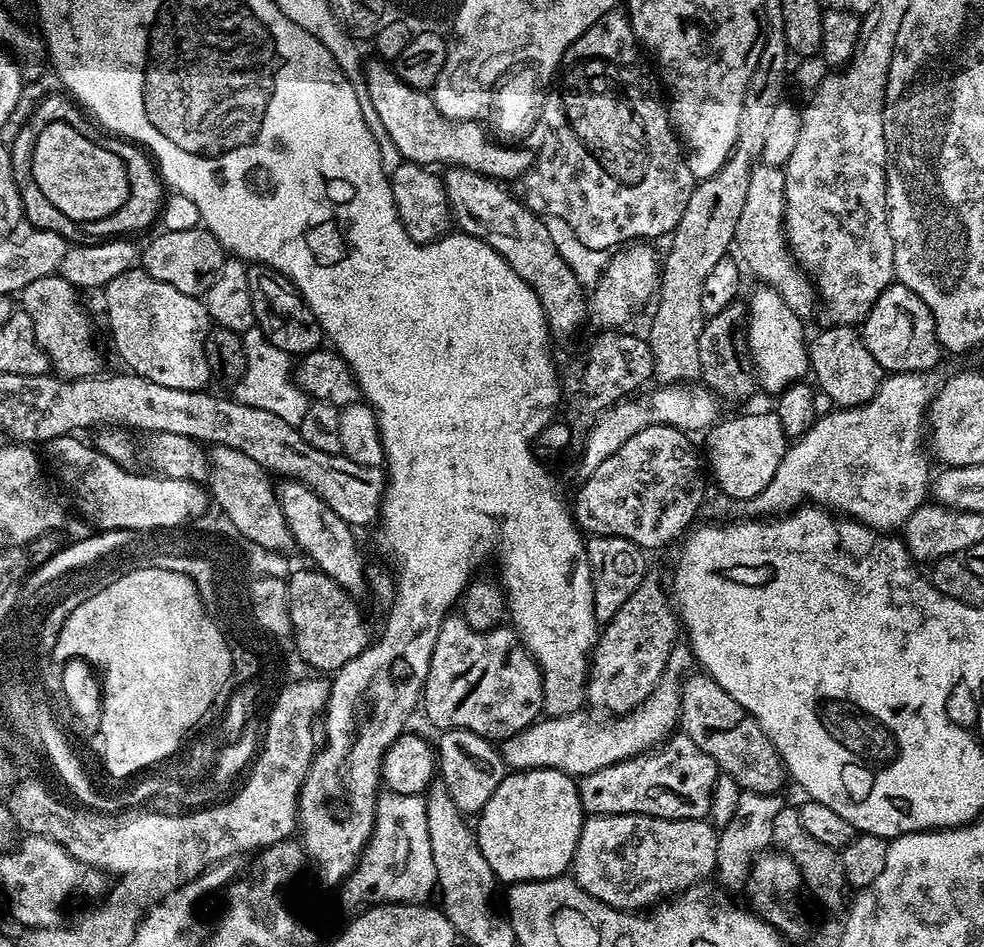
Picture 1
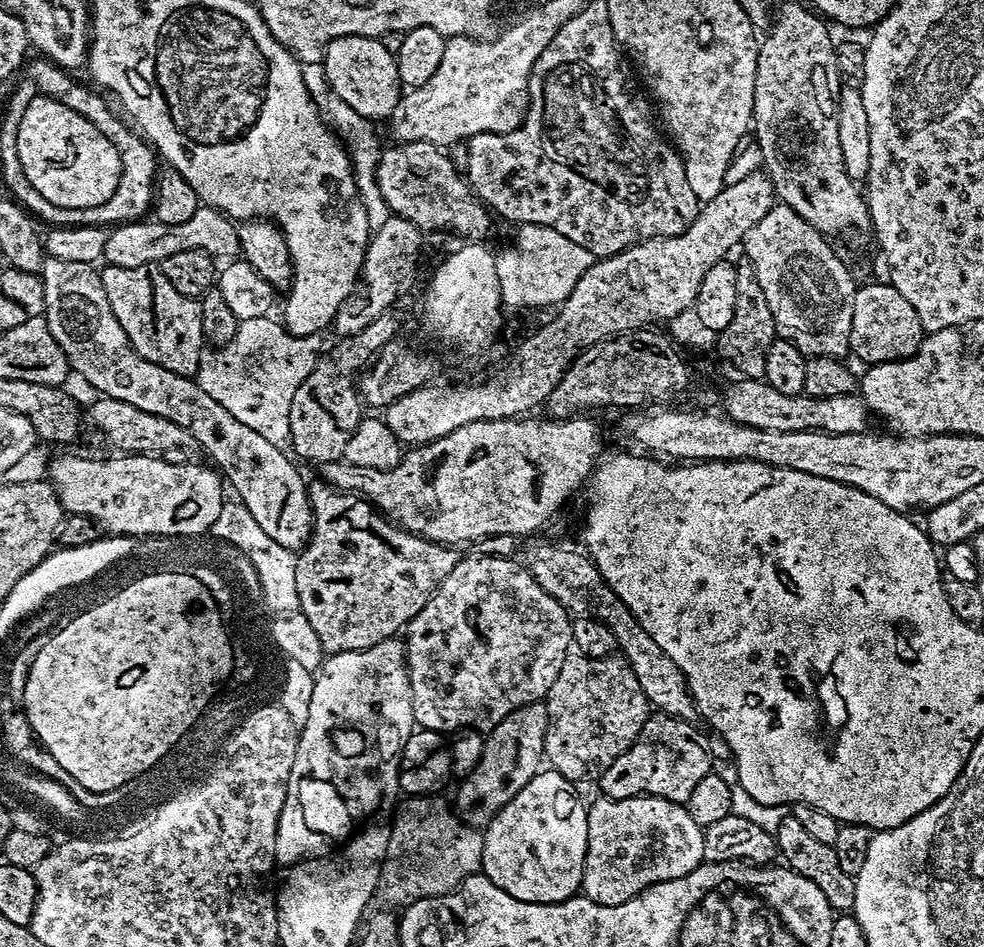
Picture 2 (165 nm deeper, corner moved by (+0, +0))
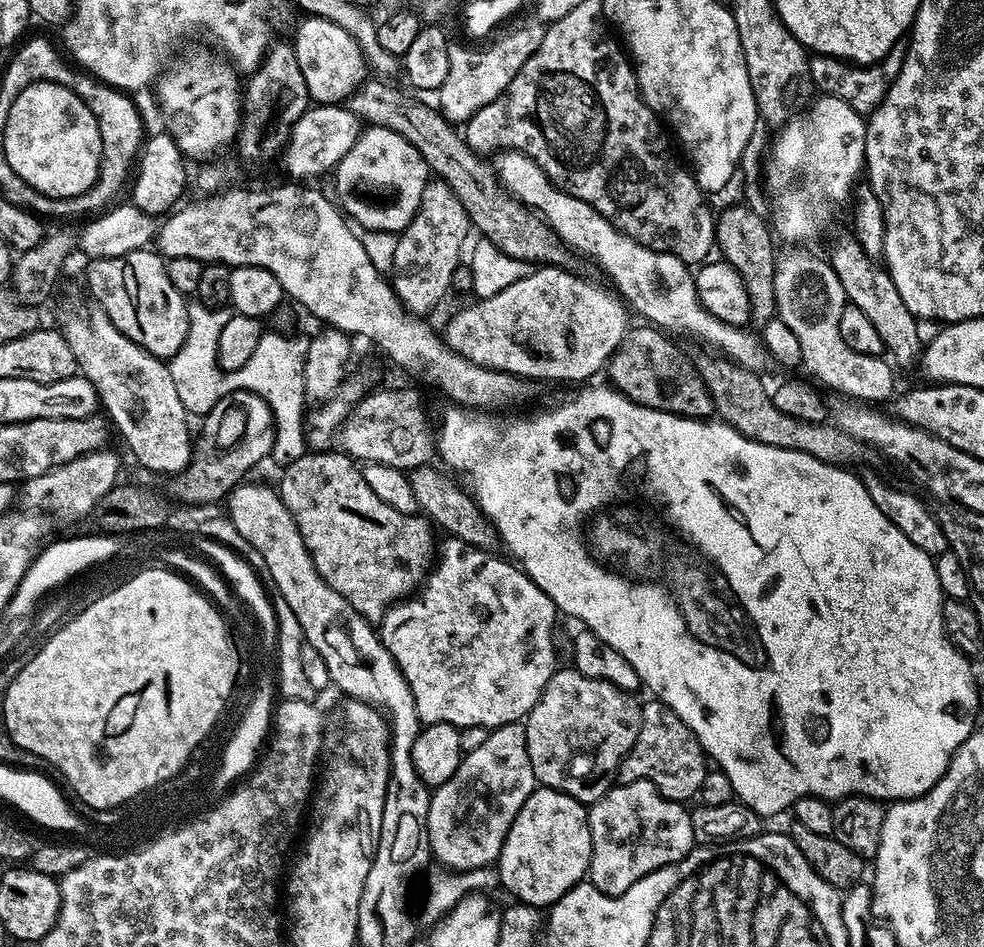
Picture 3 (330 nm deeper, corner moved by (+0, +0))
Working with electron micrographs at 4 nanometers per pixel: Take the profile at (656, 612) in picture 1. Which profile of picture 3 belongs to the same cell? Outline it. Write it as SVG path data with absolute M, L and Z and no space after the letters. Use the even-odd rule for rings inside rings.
M561 667L550 678L550 682L545 686L543 694L538 698L538 702L530 709L526 717L526 723L523 725L523 732L526 734L526 750L530 754L528 764L534 766L534 774L536 775L537 785L545 788L556 788L560 792L570 794L581 804L591 806L597 800L603 798L607 792L617 783L617 773L620 771L620 764L624 760L624 756L634 746L634 742L638 738L638 730L640 729L640 709L641 705L636 704L636 696L623 692L618 686L614 686L605 680L591 680L586 678L586 674L576 671L575 667Z

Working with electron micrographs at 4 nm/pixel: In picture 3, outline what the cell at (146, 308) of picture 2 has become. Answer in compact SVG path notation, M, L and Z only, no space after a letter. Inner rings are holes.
M139 248L136 252L122 254L118 258L91 261L87 266L88 288L93 296L91 299L106 313L110 322L114 322L114 326L118 326L118 330L126 334L126 338L130 338L138 346L165 362L171 360L174 354L178 354L182 342L186 342L190 304L183 294L174 290L174 282L170 282L166 274L165 257L161 256L159 251Z

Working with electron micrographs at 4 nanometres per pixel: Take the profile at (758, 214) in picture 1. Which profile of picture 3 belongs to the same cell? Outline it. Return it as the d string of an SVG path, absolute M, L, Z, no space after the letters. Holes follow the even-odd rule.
M806 248L788 251L792 252L777 257L774 278L776 311L777 317L789 326L801 343L801 367L841 397L864 404L889 401L896 392L893 365L881 355L858 354L842 341L841 322L847 296L831 263Z

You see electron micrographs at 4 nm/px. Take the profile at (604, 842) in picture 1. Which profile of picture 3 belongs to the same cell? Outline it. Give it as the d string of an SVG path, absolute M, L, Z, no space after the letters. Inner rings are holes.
M639 780L629 784L617 783L603 798L591 805L588 808L588 825L592 853L587 879L594 887L607 896L620 896L630 890L634 882L646 878L646 874L660 872L671 864L679 865L680 860L686 858L686 854L690 854L697 843L694 838L692 813L680 803L679 799L663 796L648 780Z

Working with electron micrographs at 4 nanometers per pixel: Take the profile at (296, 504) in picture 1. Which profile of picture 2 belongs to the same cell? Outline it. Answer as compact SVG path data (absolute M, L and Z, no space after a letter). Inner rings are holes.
M49 256L44 260L42 270L40 269L43 318L50 334L66 354L69 369L82 377L99 395L138 406L138 410L146 410L146 414L158 414L158 418L166 418L169 422L182 426L182 430L191 434L195 445L198 448L200 446L212 458L211 463L219 469L230 488L232 483L238 500L246 506L247 515L254 517L264 533L280 546L293 550L303 548L312 536L312 503L308 497L306 480L300 477L299 470L292 465L293 457L281 445L262 438L258 430L250 430L250 426L238 422L238 418L234 418L230 410L218 406L218 402L214 402L214 398L210 398L210 394L206 394L206 390L202 390L202 386L193 377L174 374L174 370L166 370L166 366L146 362L146 358L139 356L114 317L109 298L102 288L99 271L92 264L64 262Z

